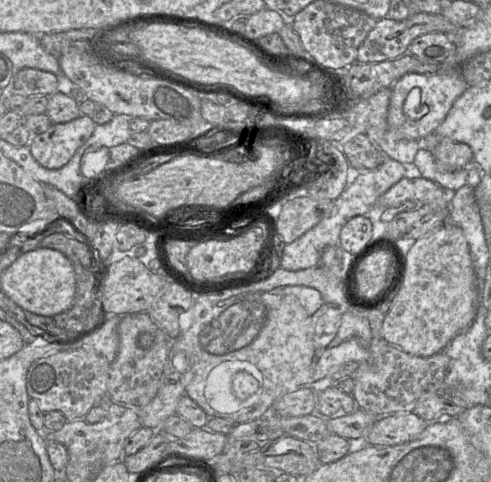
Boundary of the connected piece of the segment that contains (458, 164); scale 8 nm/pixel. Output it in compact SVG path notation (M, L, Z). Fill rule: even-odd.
M444 138L432 149L440 169L456 171L465 169L473 161L473 152L469 145Z

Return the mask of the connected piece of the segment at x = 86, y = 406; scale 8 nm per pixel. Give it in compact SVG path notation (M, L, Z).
M93 348L65 350L34 361L27 371L26 389L30 399L37 402L44 413L60 411L67 421L84 419L86 414L106 396L110 364L107 359Z

